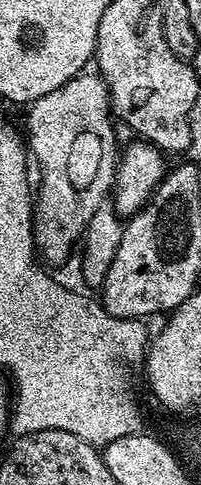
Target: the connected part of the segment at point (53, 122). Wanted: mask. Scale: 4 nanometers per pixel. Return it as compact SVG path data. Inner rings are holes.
M84 73L76 75L61 89L53 89L53 93L45 93L45 97L30 104L28 111L31 112L27 115L25 139L29 144L34 162L35 159L39 162L39 171L43 174L43 184L40 187L38 184L37 198L33 203L35 245L41 252L44 264L63 263L70 257L75 242L77 244L80 242L94 211L113 191L117 147L115 151L116 124L113 122L111 97L107 94L107 84L98 74Z

